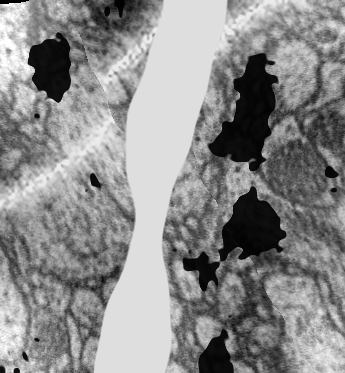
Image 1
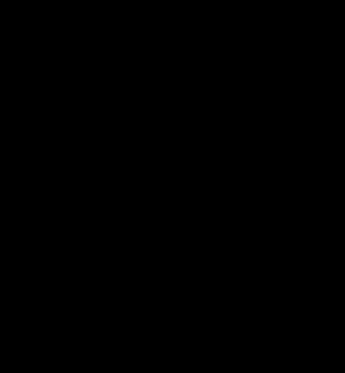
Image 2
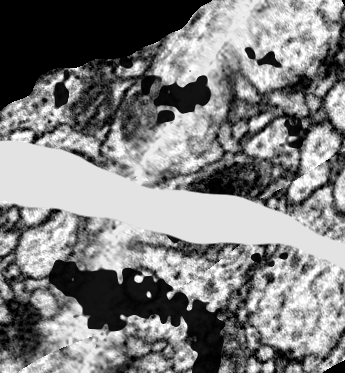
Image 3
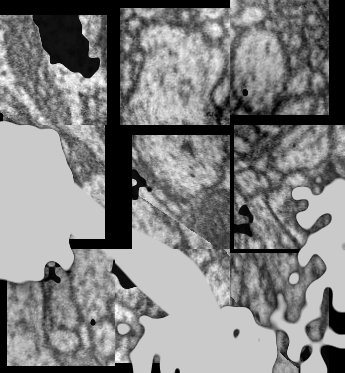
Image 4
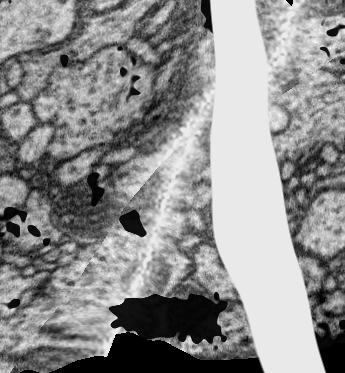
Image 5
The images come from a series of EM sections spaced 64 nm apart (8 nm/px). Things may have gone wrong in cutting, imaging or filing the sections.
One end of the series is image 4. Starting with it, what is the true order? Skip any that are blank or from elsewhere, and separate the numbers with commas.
4, 5, 3, 1

